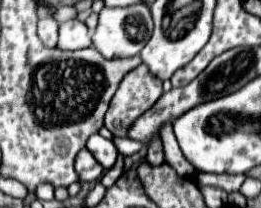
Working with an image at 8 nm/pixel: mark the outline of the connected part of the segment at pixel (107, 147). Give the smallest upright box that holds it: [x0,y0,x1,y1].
[86,134,116,168]

